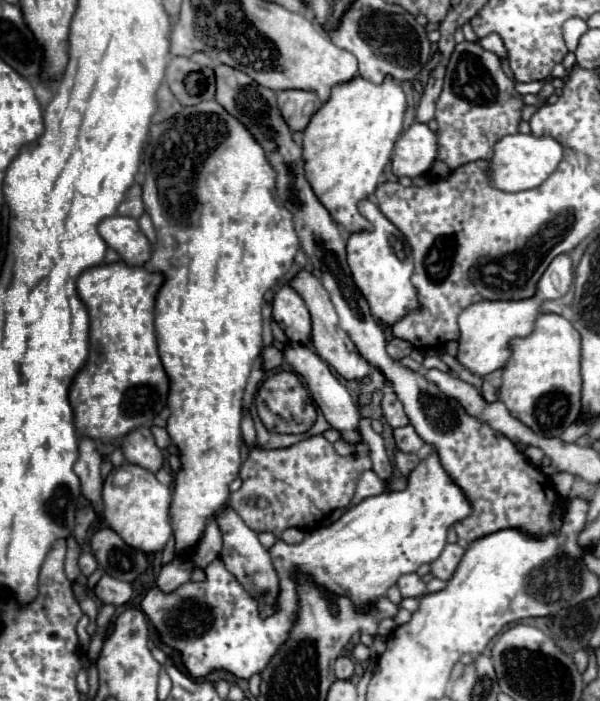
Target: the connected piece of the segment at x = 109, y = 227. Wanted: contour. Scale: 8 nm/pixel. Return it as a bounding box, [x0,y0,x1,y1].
[99,216,151,266]

